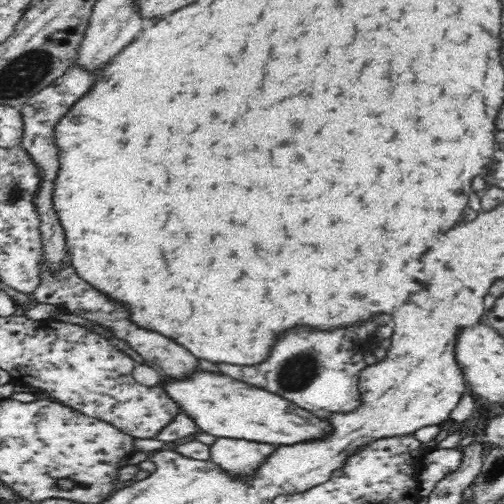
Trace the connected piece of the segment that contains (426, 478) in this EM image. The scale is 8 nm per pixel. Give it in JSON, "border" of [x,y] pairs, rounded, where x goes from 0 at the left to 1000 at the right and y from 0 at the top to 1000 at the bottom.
{"border":[[[861,889],[843,895],[837,905],[837,937],[833,937],[833,984],[849,986],[863,960],[901,937],[913,923],[919,895],[909,889]]]}

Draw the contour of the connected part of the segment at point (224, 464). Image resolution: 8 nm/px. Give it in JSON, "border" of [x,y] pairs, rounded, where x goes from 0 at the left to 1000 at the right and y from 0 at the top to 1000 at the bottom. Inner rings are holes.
{"border":[[[431,869],[417,883],[421,917],[433,921],[456,944],[504,944],[504,937],[528,917],[548,885],[508,881],[488,873]]]}

